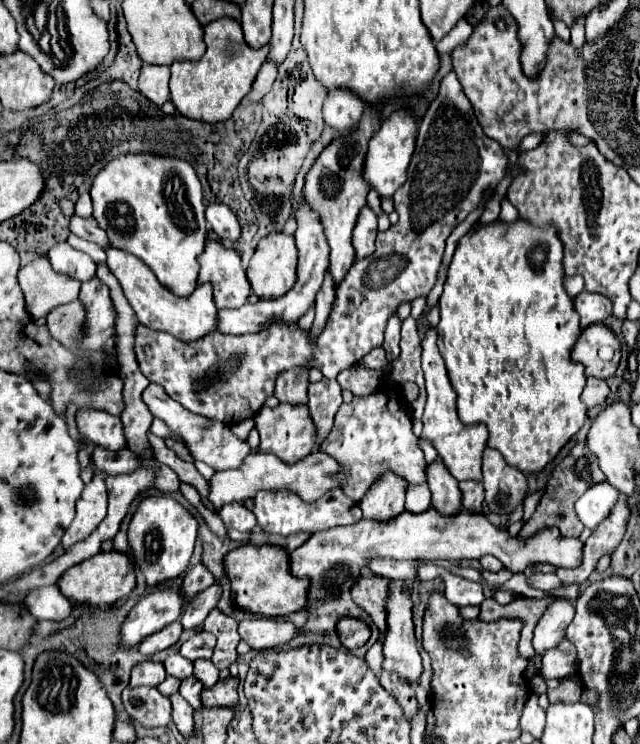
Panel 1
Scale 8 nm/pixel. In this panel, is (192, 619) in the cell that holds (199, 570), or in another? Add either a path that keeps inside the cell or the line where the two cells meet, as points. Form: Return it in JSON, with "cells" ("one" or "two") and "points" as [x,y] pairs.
{"cells":"two","points":[[185,604],[190,604],[190,601],[197,597],[198,593],[209,588],[216,581]]}

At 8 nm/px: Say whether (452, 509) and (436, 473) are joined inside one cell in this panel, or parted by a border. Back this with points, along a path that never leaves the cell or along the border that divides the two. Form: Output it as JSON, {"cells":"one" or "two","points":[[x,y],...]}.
{"cells":"one","points":[[450,485]]}

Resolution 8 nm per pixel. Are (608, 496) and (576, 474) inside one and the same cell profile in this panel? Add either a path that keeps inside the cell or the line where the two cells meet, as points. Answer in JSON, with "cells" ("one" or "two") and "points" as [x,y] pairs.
{"cells":"two","points":[[586,529],[586,526],[581,522],[581,519],[578,517],[577,511],[575,510],[575,502],[589,488],[591,488],[591,486],[606,481]]}

